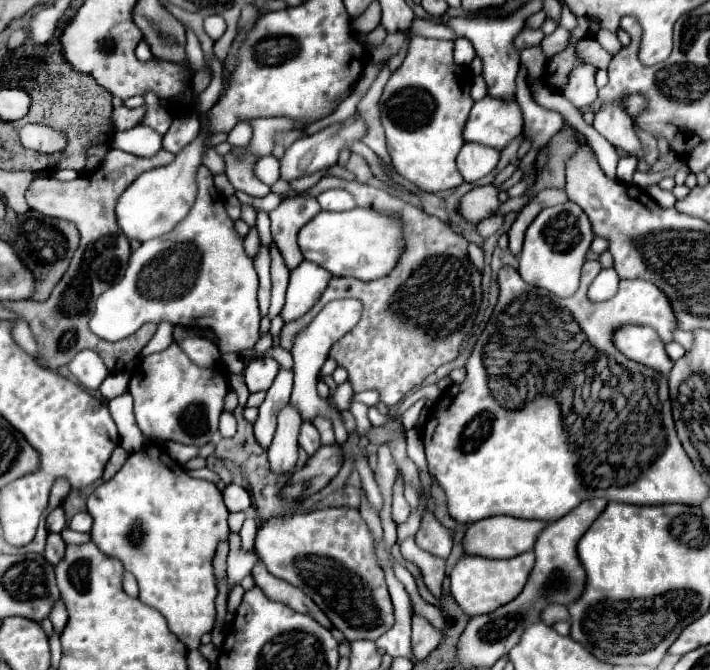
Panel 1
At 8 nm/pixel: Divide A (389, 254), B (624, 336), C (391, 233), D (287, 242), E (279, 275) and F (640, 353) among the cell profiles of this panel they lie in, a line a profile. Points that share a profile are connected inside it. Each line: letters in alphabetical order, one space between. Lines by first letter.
A C
B F
D
E

